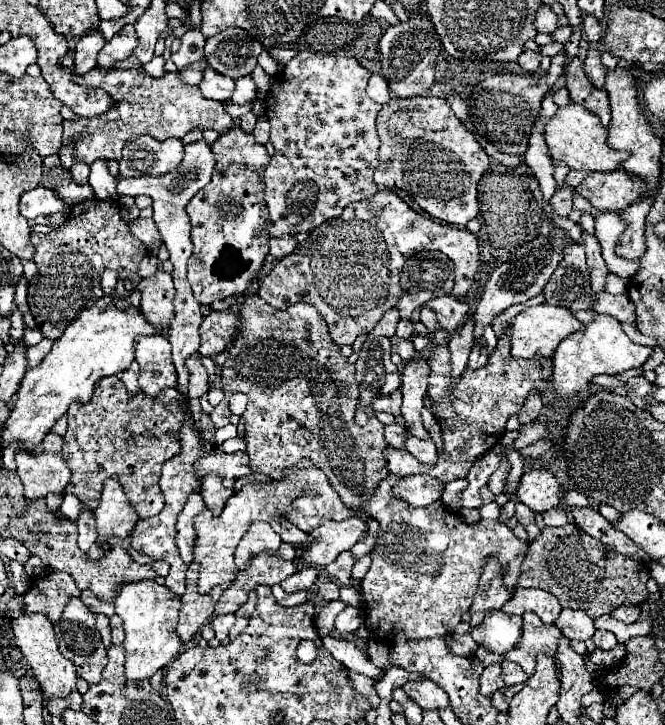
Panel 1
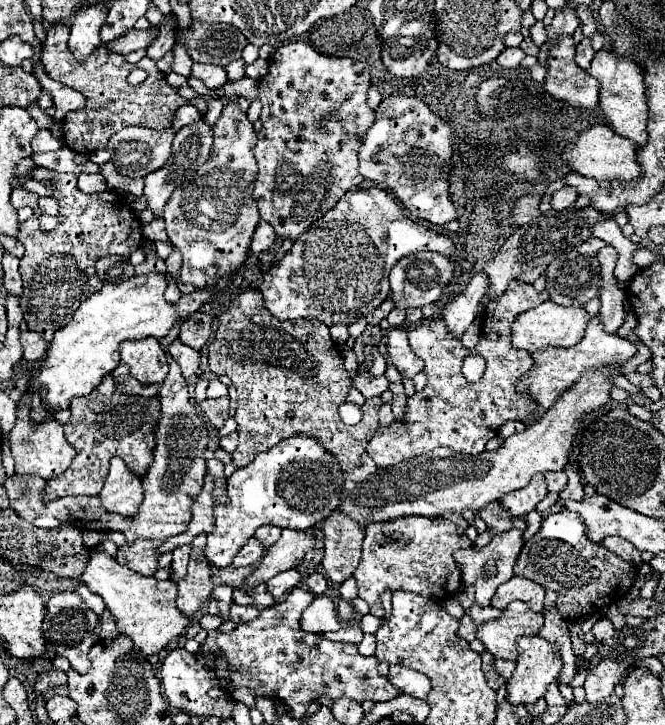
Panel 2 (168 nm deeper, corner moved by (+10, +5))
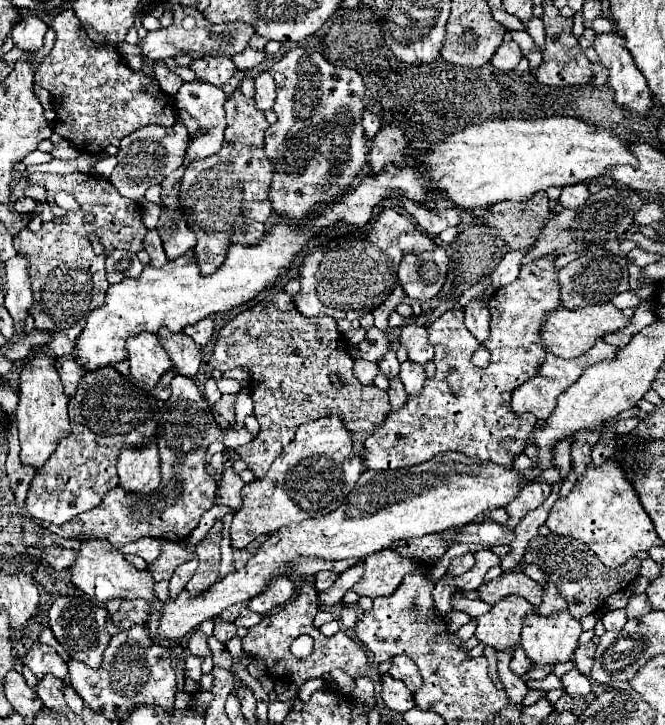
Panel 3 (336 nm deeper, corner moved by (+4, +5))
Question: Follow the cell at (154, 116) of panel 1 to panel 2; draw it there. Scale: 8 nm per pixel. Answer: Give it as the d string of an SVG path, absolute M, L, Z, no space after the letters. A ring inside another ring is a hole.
M65 24L49 28L45 44L43 44L41 62L51 78L55 78L57 82L65 86L71 86L77 92L83 92L83 96L87 98L87 106L83 110L69 112L61 122L63 140L73 152L89 156L96 150L106 149L109 138L125 126L145 126L153 130L167 130L173 124L177 108L183 104L193 104L201 114L207 114L207 100L203 98L187 100L179 96L177 88L165 80L165 76L159 72L159 68L155 66L151 58L145 56L141 58L141 62L131 64L123 56L109 54L109 50L101 46L85 62L77 62L67 48L67 36L69 36L69 28ZM133 68L143 68L147 72L147 80L139 86L131 86L127 82L127 76Z

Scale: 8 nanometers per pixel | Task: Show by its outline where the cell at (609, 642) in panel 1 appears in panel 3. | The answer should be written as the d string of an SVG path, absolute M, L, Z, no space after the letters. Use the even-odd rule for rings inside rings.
M611 610L603 616L603 624L605 624L605 630L613 630L613 632L619 632L627 622L627 614L625 610Z

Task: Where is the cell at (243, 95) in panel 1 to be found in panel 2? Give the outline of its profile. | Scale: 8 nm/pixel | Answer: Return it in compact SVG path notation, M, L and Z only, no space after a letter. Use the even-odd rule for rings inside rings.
M243 60L231 62L229 66L225 66L225 70L227 70L227 80L235 82L235 80L239 80L239 78L245 76L245 62Z

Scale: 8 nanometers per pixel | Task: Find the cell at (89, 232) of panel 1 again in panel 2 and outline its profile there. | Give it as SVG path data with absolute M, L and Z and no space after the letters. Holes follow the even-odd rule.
M35 168L33 178L55 180L53 198L59 202L57 216L61 216L61 220L51 232L43 232L35 218L21 222L17 240L25 246L25 254L19 266L23 276L23 294L19 300L29 330L49 340L55 330L73 318L73 312L85 298L101 290L103 282L95 274L95 260L109 254L123 256L123 250L135 252L141 248L143 234L141 222L133 210L129 212L129 204L125 204L127 200L119 192L105 190L85 194L79 190L75 174L59 174L49 168Z

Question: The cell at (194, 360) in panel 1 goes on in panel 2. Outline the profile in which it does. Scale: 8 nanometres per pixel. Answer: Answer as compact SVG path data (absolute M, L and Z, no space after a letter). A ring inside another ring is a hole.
M179 340L169 346L169 354L173 354L177 364L181 366L185 380L189 380L195 374L195 370L199 368L199 352L185 346L185 344L181 344Z

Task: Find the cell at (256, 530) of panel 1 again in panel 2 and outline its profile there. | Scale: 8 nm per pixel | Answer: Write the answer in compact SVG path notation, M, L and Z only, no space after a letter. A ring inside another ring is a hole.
M253 536L253 538L249 538L249 542L237 552L237 556L233 558L233 564L231 564L231 566L235 566L235 568L239 568L239 566L253 566L253 564L257 564L257 562L261 560L261 556L263 556L265 550L267 550L267 548Z

